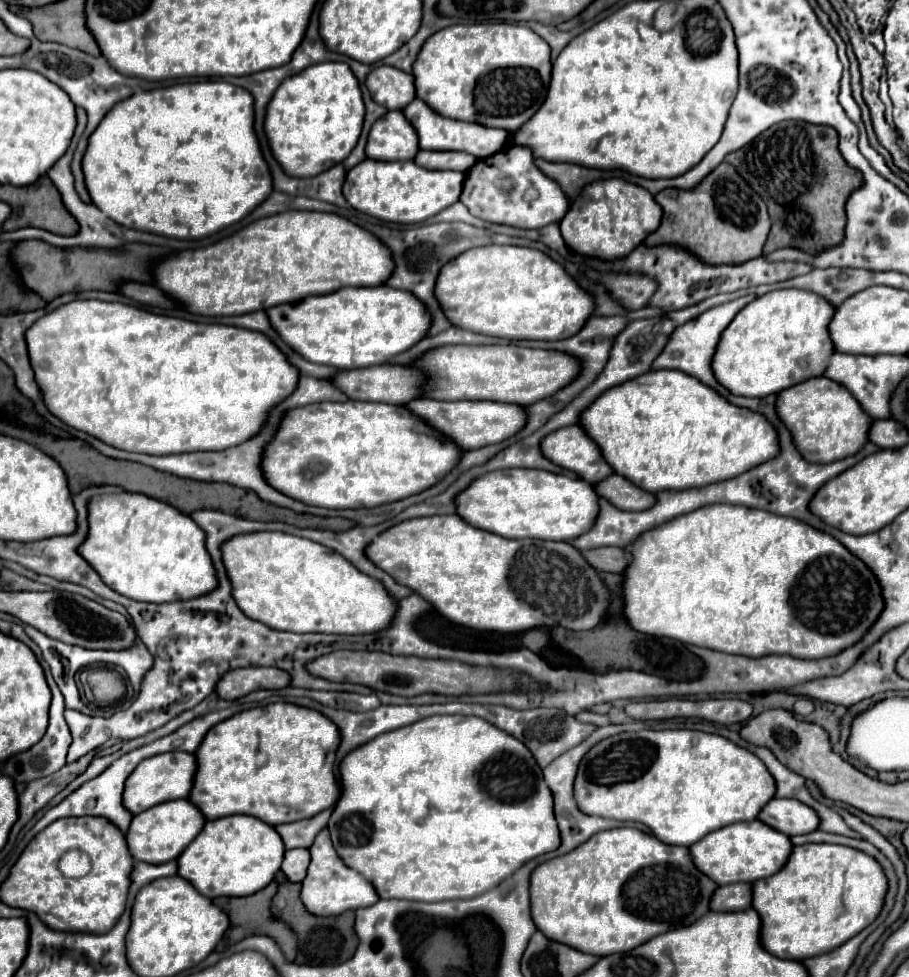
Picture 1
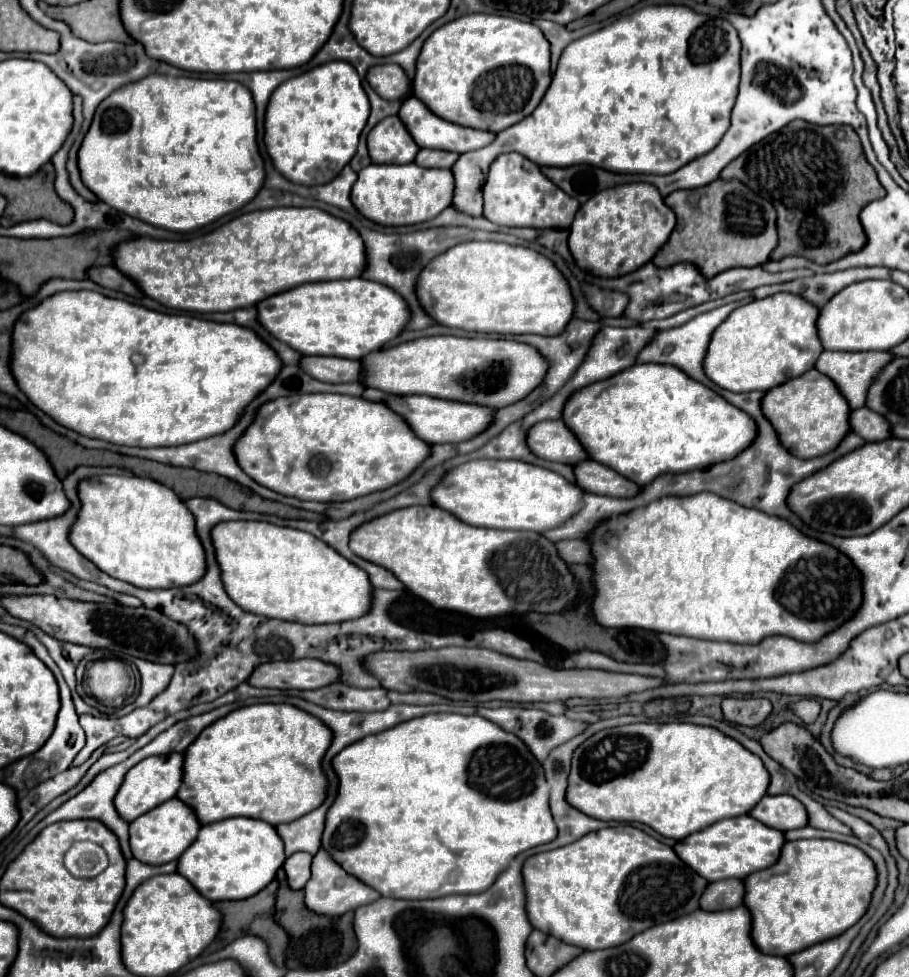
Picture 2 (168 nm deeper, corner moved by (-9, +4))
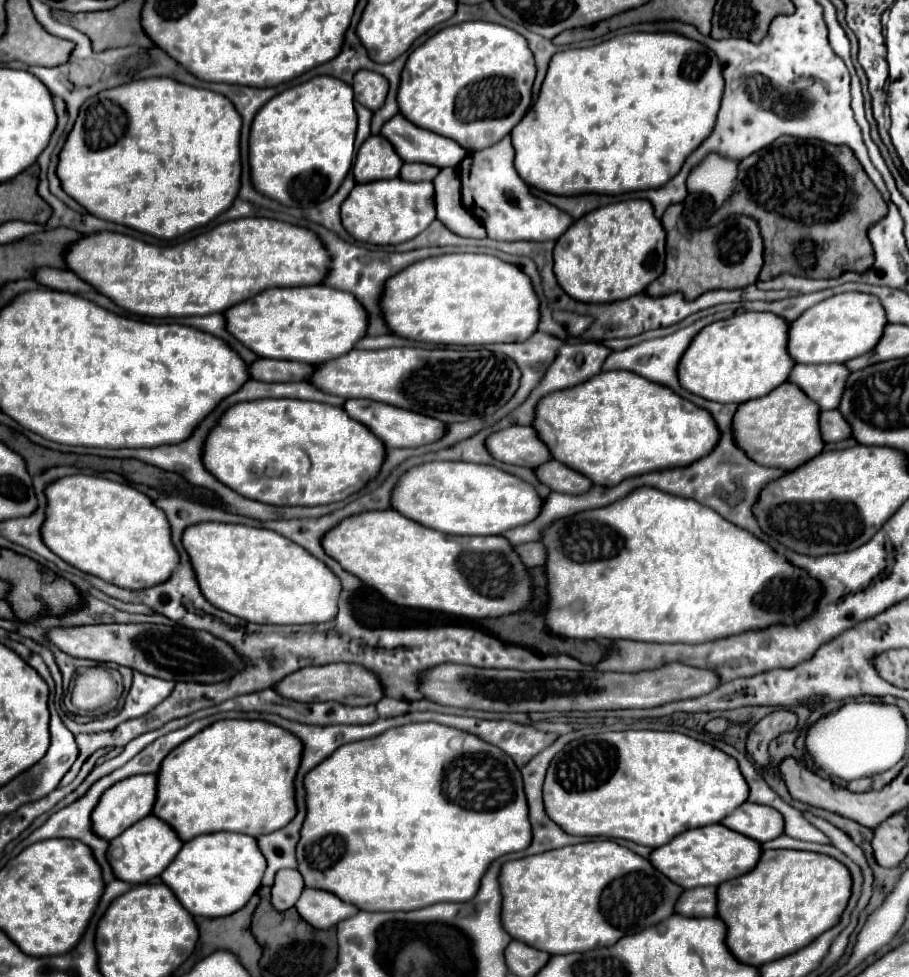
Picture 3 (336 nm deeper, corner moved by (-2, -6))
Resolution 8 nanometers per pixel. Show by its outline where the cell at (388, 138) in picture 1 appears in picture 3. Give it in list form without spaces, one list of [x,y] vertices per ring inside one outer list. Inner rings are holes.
[[[370,136],[358,150],[354,162],[356,182],[374,182],[384,178],[398,178],[402,168],[400,156],[394,152],[392,144],[384,136]]]

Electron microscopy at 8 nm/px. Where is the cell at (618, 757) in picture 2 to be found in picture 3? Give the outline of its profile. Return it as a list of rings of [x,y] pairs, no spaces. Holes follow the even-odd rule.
[[[626,730],[626,732],[604,732],[604,734],[596,734],[596,736],[584,736],[580,740],[574,740],[570,744],[566,744],[552,758],[552,762],[548,766],[544,788],[542,788],[542,796],[544,796],[544,810],[546,810],[548,818],[552,822],[556,822],[566,834],[572,834],[572,836],[622,838],[622,840],[630,840],[630,842],[636,842],[636,844],[642,844],[642,846],[658,848],[662,844],[668,844],[668,840],[672,840],[674,836],[678,836],[684,830],[692,830],[692,828],[700,828],[700,826],[708,826],[708,824],[720,822],[724,816],[728,816],[728,812],[736,810],[742,802],[746,802],[746,798],[748,798],[748,784],[744,782],[744,776],[740,776],[736,760],[732,760],[732,756],[724,754],[722,750],[718,750],[718,748],[714,748],[710,744],[694,740],[694,738],[690,738],[686,734],[680,734],[680,732]]]

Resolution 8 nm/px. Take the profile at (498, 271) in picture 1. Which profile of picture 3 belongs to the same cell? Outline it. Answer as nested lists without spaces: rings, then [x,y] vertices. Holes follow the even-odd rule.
[[[442,254],[418,260],[384,282],[378,304],[392,334],[416,342],[446,346],[482,346],[494,342],[516,342],[524,338],[528,340],[528,336],[536,332],[540,320],[540,302],[532,290],[530,278],[518,266],[488,254]]]

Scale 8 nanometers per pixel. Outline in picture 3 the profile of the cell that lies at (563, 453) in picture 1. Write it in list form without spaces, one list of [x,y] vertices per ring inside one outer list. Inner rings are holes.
[[[510,426],[486,438],[488,452],[506,464],[536,468],[552,456],[532,426]]]

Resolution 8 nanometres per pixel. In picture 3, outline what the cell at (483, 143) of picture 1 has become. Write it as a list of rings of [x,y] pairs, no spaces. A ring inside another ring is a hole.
[[[402,114],[390,118],[382,126],[380,134],[394,146],[402,162],[422,162],[438,168],[448,168],[458,166],[466,156],[464,148],[460,148],[460,144],[456,144],[454,140],[418,128]]]

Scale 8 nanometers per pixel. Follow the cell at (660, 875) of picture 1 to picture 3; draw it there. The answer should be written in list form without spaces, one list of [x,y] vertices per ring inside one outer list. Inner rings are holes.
[[[590,840],[576,846],[564,846],[520,860],[510,860],[500,868],[498,882],[502,892],[504,930],[514,940],[530,944],[532,948],[536,946],[548,954],[570,954],[612,946],[622,936],[640,932],[672,916],[674,904],[682,890],[664,874],[654,870],[646,858],[612,840]]]

